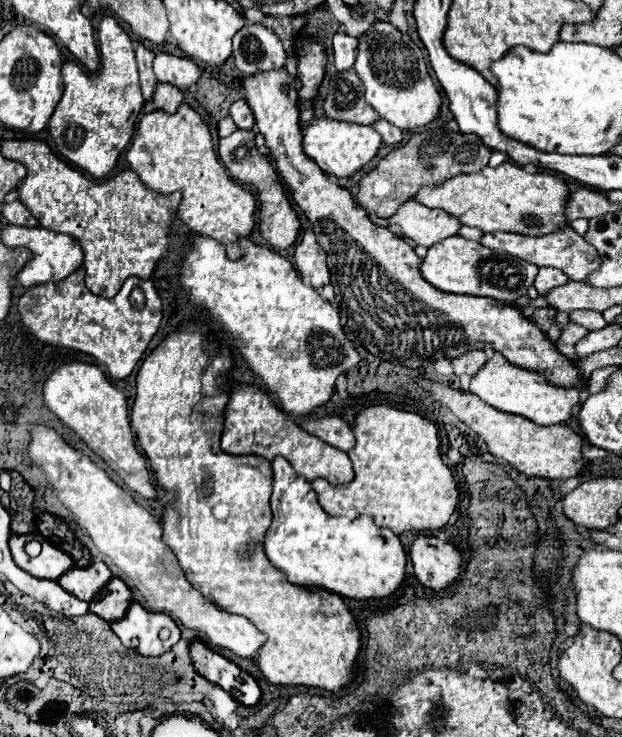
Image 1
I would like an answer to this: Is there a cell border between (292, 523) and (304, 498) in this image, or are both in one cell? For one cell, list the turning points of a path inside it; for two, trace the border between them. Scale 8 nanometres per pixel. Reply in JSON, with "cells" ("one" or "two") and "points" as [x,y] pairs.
{"cells":"one","points":[[297,511]]}

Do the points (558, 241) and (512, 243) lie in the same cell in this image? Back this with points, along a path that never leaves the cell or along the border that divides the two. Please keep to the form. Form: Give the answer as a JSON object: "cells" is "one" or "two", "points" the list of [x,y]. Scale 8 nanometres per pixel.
{"cells":"one","points":[[526,257]]}

